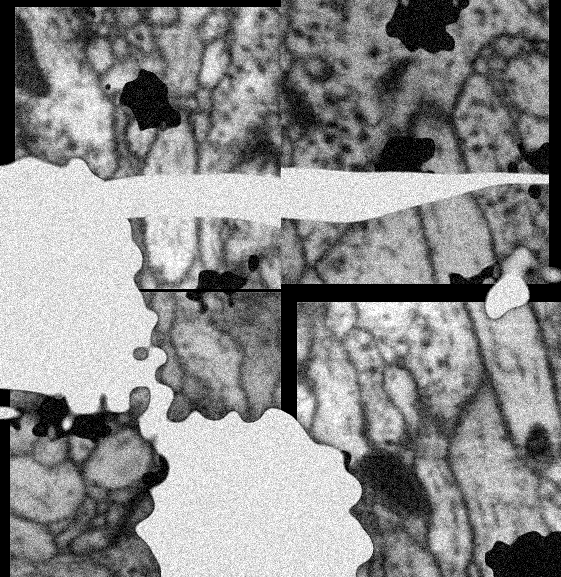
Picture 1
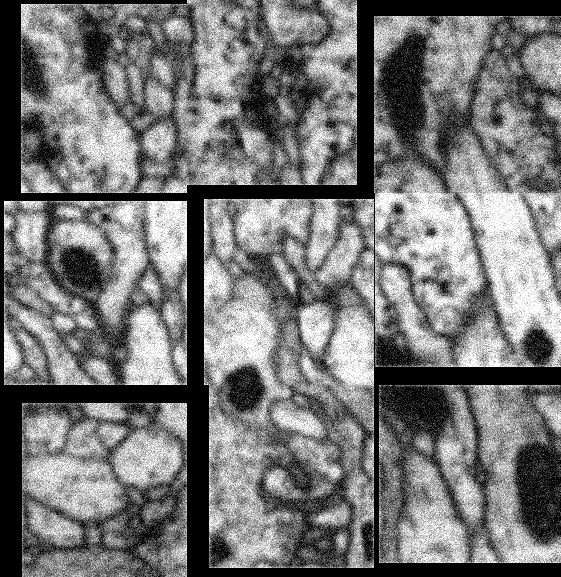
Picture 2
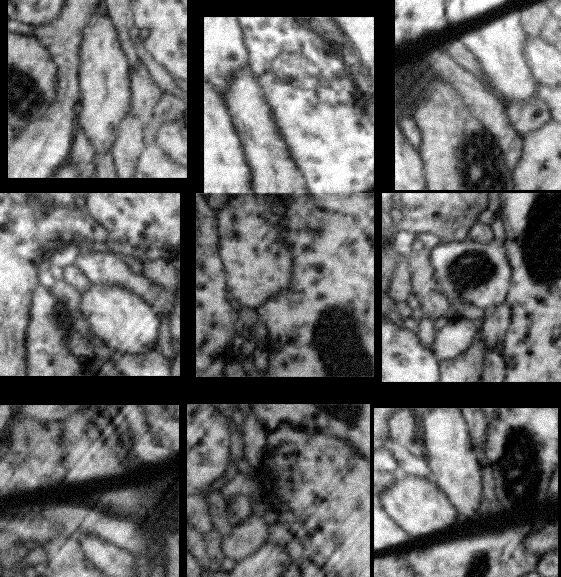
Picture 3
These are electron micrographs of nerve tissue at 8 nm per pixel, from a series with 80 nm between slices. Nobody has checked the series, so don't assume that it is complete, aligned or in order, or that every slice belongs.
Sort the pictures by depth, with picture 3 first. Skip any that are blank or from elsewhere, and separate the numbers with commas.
3, 2, 1

